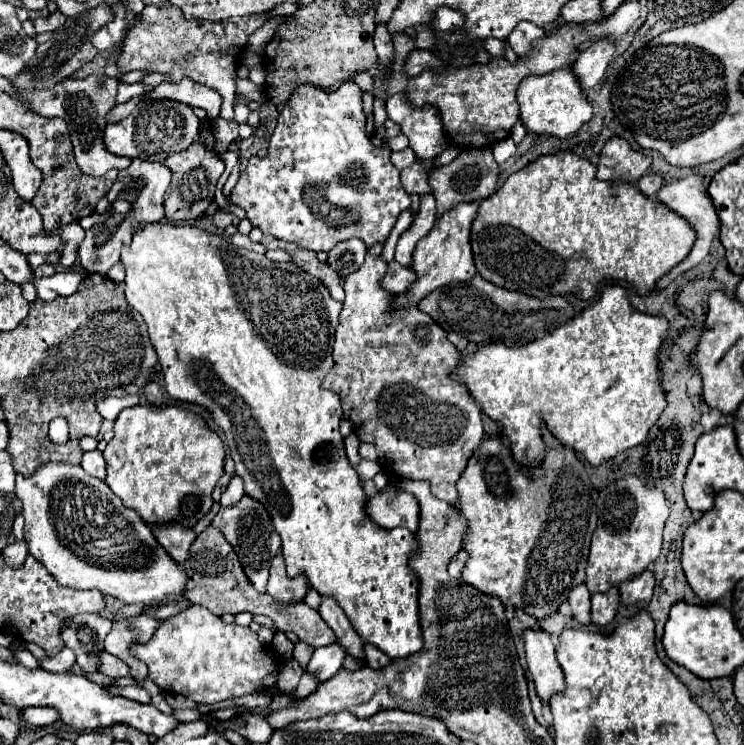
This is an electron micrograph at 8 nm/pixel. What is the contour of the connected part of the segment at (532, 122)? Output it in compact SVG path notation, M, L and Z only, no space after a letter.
M571 66L523 78L517 88L517 102L523 126L535 134L553 134L557 138L567 138L591 118L591 104Z

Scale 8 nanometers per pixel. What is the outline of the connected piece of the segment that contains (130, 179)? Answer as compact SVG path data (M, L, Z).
M133 158L131 166L119 172L113 188L107 194L107 212L101 214L97 224L87 230L83 242L79 244L77 256L89 274L107 274L109 268L119 262L121 244L129 242L129 234L133 234L139 222L159 222L165 218L163 196L171 184L171 176L173 172L161 162L145 162L139 158Z

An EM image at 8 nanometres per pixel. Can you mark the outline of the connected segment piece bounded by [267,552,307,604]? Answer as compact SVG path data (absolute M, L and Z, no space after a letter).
M277 552L277 556L271 562L271 576L269 576L267 592L281 604L289 604L289 602L305 598L305 592L307 592L305 574L297 574L289 578L285 572L285 562L283 562L281 552Z

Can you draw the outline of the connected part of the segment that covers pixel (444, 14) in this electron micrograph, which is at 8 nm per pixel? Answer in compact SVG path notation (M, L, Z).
M441 8L435 16L435 30L441 30L441 32L447 32L447 30L455 30L457 26L463 24L463 18L457 10L453 8Z

